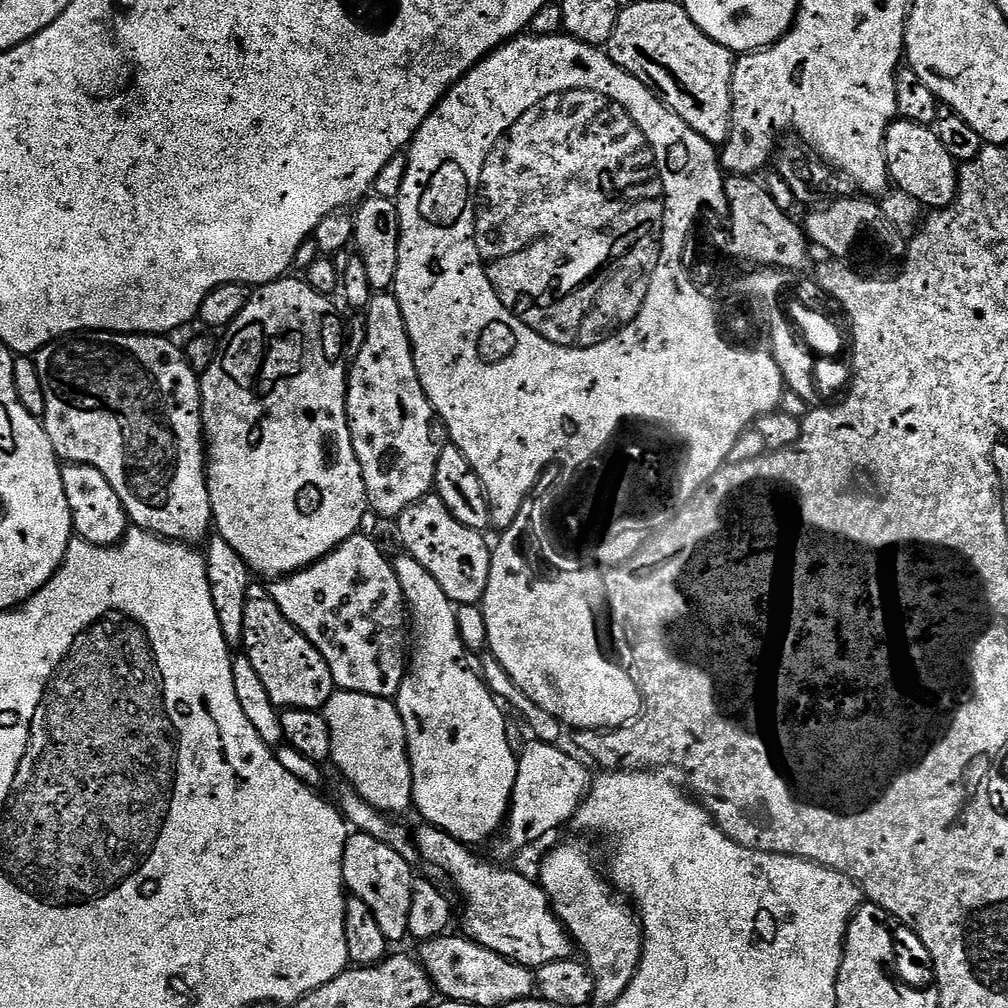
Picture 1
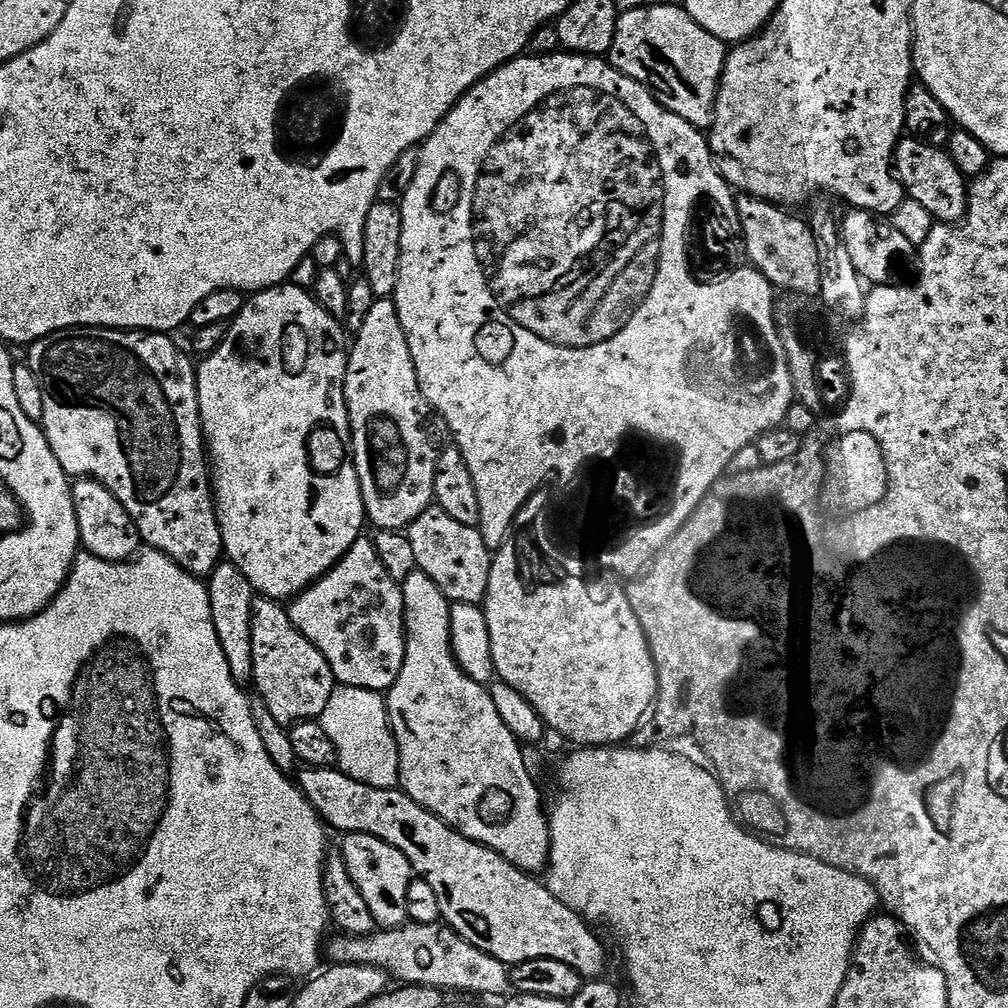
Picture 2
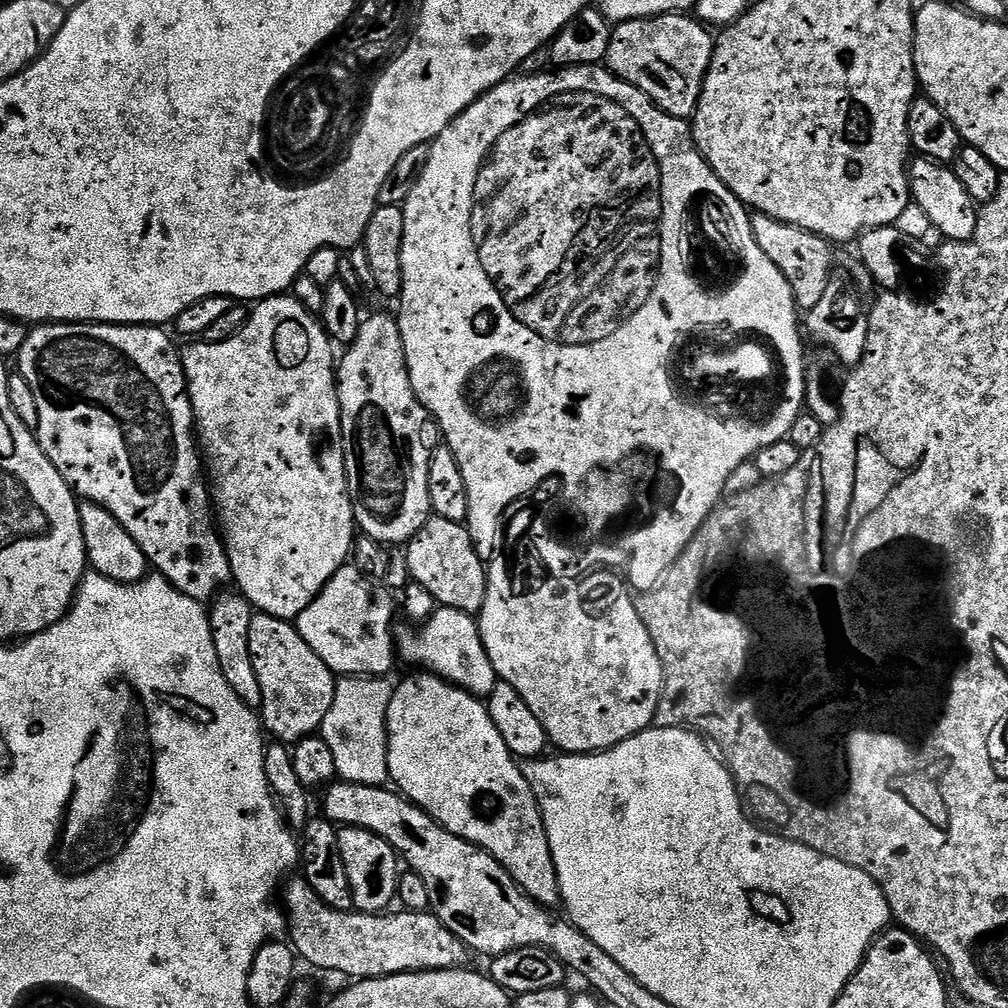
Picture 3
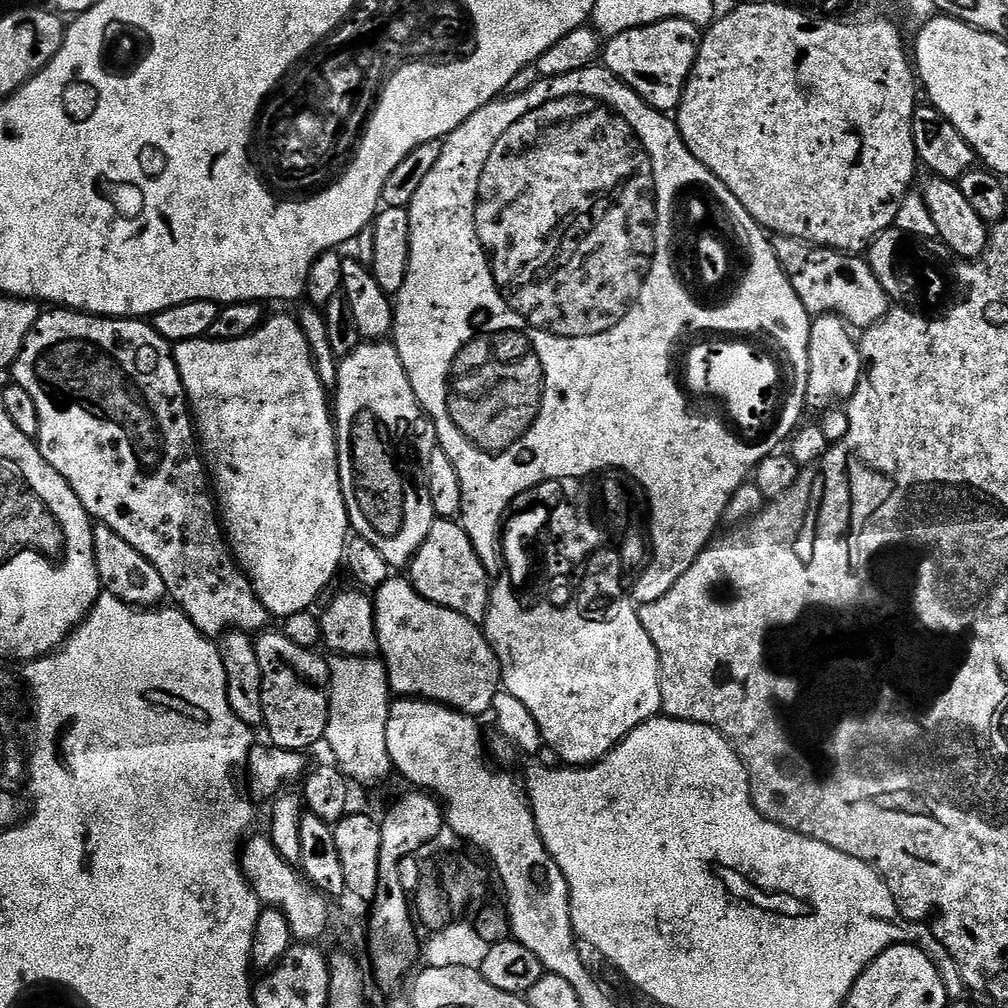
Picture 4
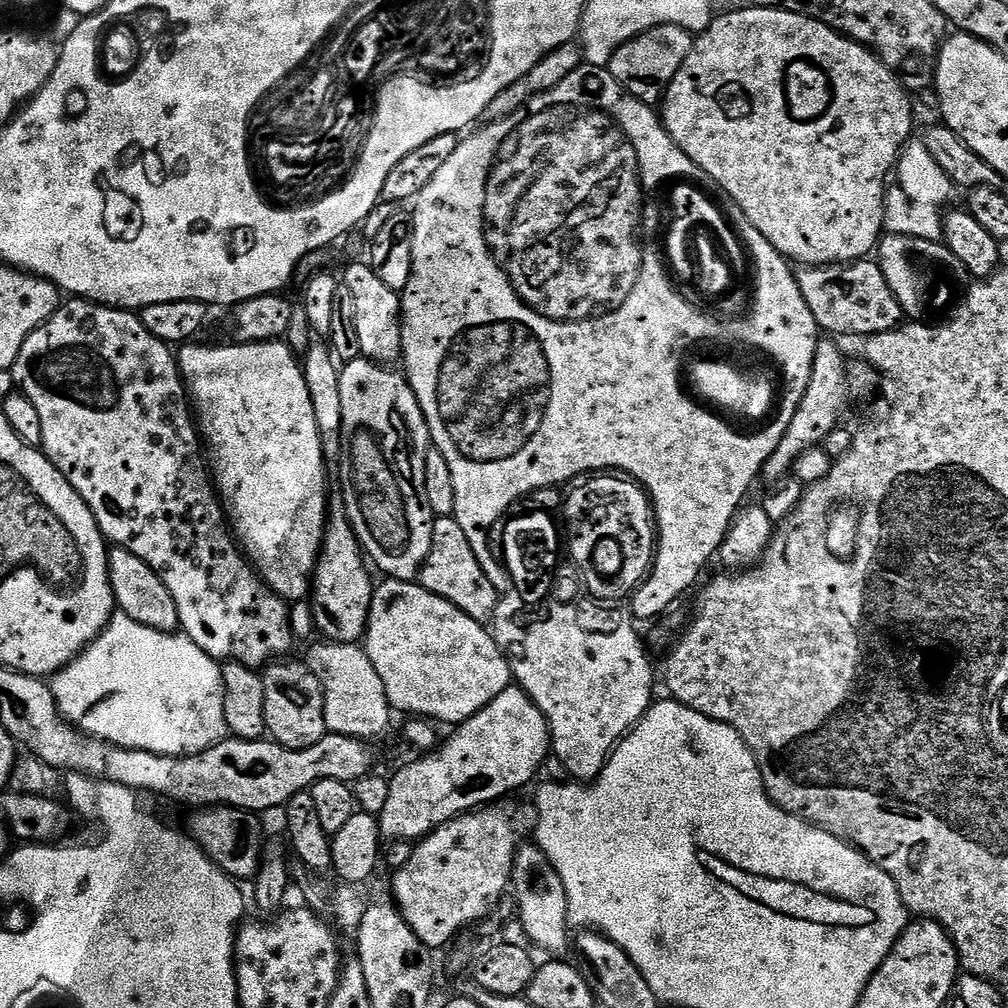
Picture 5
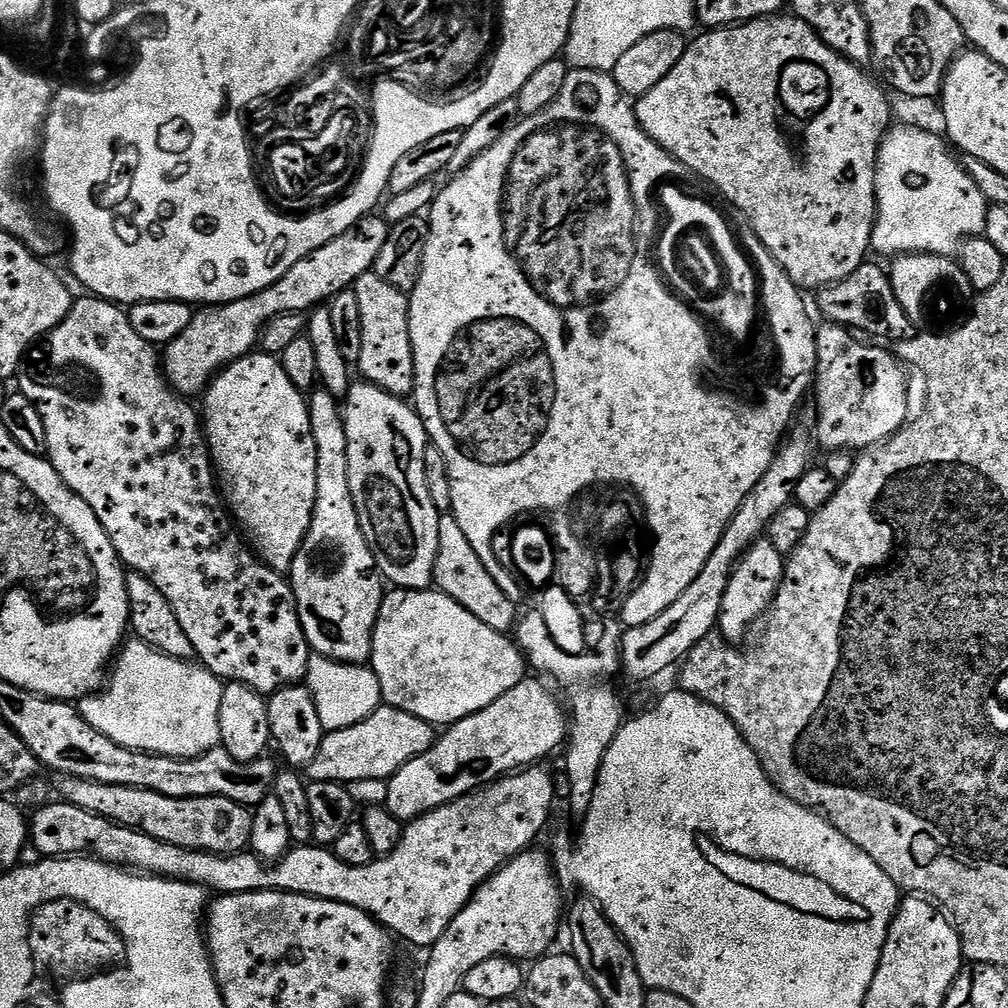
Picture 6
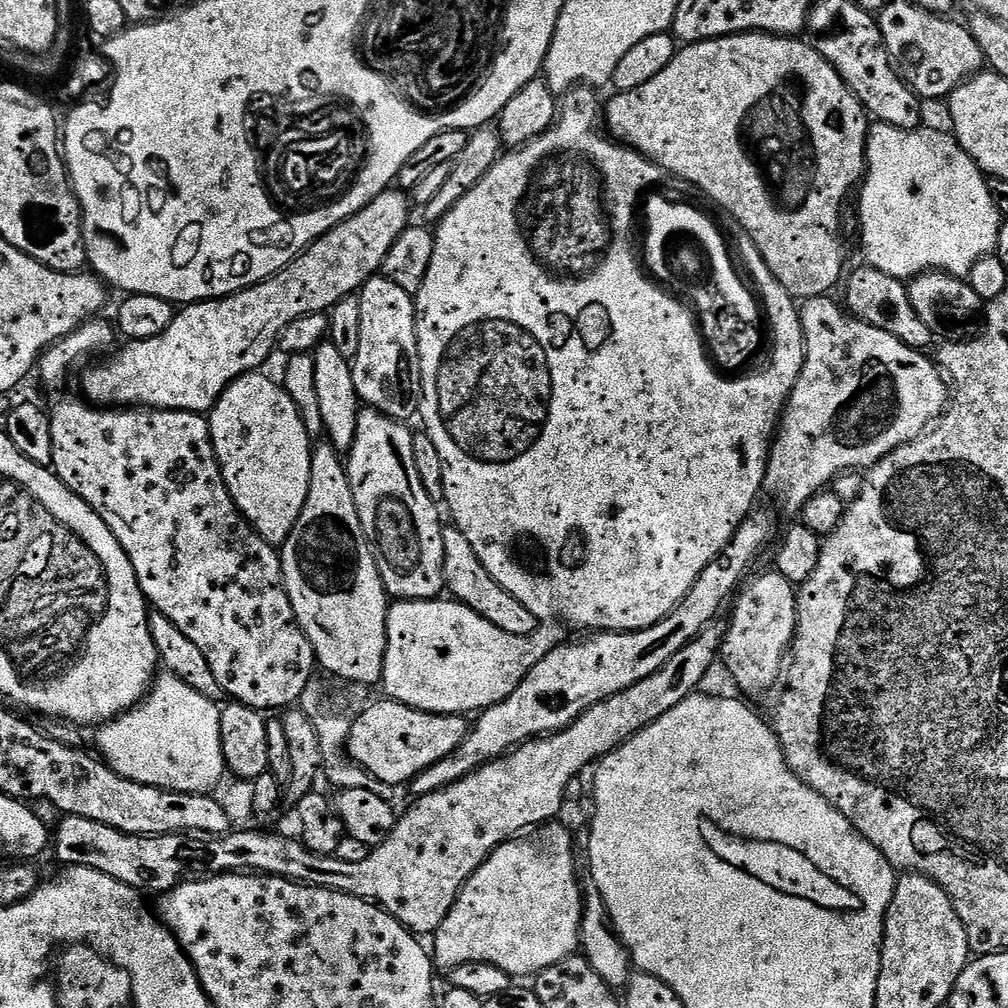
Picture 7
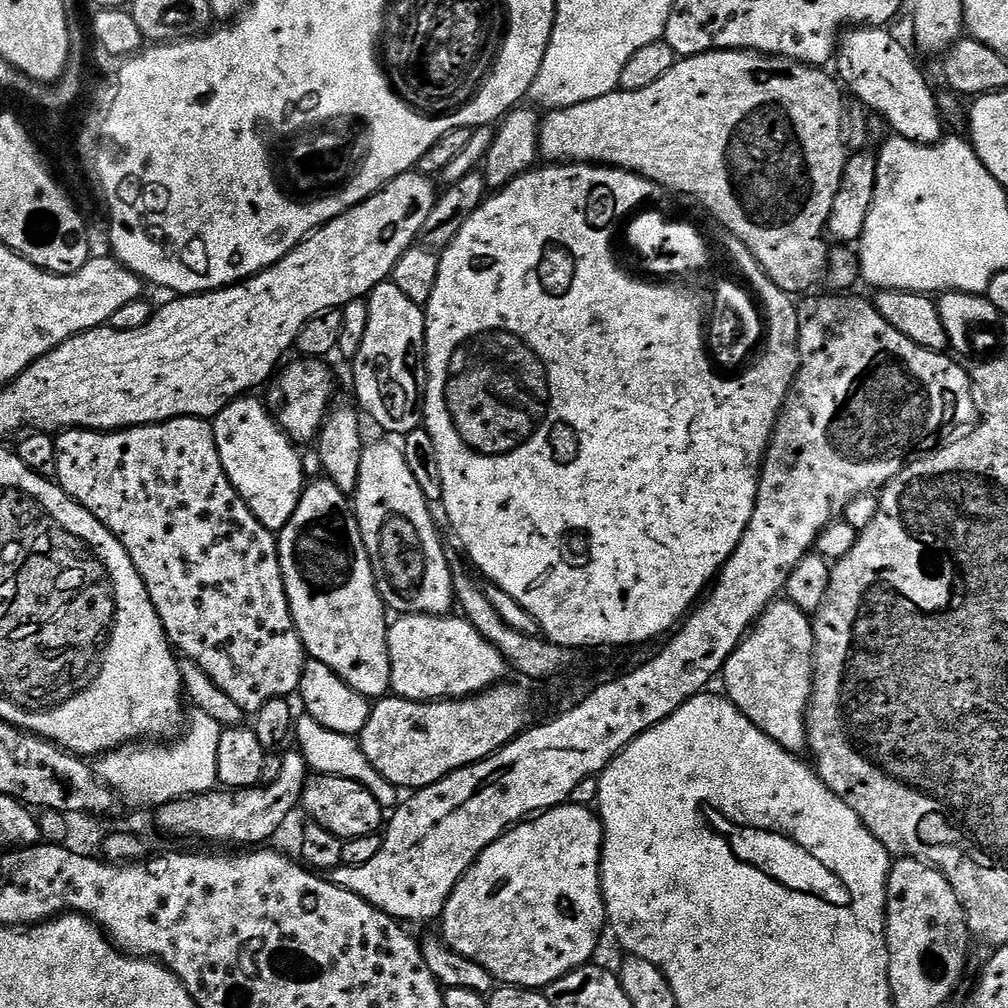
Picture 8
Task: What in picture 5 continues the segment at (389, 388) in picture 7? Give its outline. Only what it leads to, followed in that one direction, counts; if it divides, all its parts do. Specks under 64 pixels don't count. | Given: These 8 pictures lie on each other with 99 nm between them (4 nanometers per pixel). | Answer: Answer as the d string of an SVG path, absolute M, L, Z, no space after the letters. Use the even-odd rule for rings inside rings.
M371 263L352 264L342 272L342 284L350 290L350 298L354 298L354 318L358 322L358 342L360 354L365 360L376 364L392 366L402 356L402 296L390 290L390 286L378 279Z

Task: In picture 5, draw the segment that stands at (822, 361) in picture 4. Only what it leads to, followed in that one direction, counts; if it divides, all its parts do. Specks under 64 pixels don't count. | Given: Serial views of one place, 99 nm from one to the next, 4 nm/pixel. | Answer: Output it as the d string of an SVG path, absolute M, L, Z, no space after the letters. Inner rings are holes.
M820 338L814 350L814 370L810 370L810 386L806 386L806 394L802 394L802 402L798 402L798 410L794 410L794 418L790 418L790 426L786 426L786 434L782 434L782 442L778 442L778 450L764 464L763 479L779 482L793 471L795 460L811 448L823 445L825 438L841 423L840 415L844 407L850 403L848 395L848 370L844 352L832 338Z

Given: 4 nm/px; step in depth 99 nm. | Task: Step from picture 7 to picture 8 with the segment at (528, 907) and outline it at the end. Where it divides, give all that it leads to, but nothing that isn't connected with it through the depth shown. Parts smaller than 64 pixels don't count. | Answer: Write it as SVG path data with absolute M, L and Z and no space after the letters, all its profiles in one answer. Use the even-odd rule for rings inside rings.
M569 802L559 804L557 808L545 808L543 812L511 827L504 835L499 836L494 843L489 845L480 857L475 860L456 884L450 898L444 904L444 933L442 939L448 947L462 954L467 960L481 964L491 974L493 981L501 985L517 984L519 988L534 988L543 990L553 984L562 974L589 963L596 952L596 943L600 940L600 931L606 928L606 913L604 911L604 895L600 893L600 850L604 838L604 825L595 811L583 808L580 804Z

